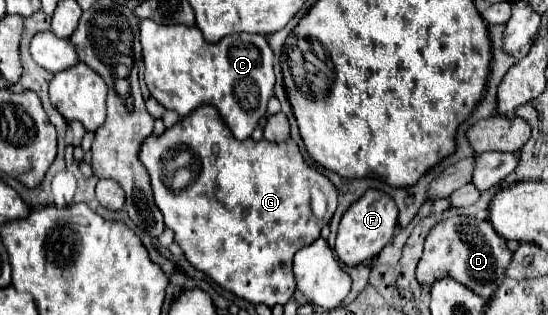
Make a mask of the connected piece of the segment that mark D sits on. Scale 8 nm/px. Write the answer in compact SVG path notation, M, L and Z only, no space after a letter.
M453 215L439 221L425 239L425 249L417 265L417 279L421 285L433 285L439 279L451 277L477 295L491 299L499 287L505 269L511 261L507 241L491 227L489 221L477 221L465 215Z

